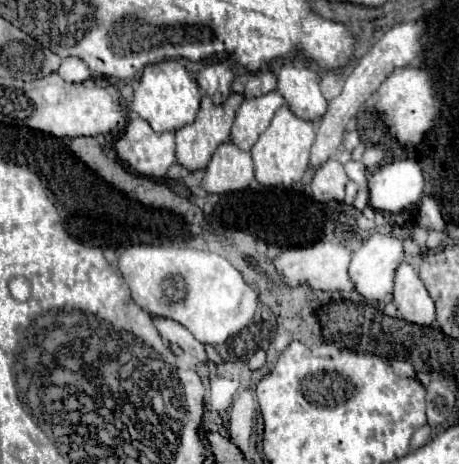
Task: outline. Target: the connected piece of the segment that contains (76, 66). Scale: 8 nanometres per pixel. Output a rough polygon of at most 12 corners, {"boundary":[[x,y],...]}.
{"boundary":[[80,58],[62,60],[58,76],[84,82],[90,70]]}

